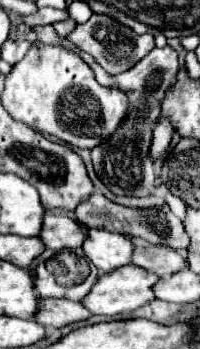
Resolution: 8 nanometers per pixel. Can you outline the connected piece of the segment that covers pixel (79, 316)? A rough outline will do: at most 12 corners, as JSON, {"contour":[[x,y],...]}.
{"contour":[[42,300],[34,320],[48,328],[64,328],[88,320],[82,302]]}

